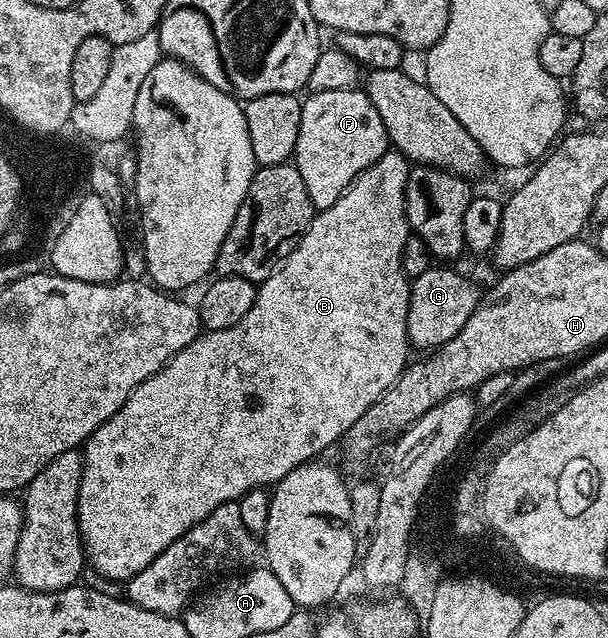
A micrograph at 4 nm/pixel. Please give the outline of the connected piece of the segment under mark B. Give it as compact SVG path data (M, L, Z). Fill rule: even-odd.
M389 148L373 166L368 166L357 179L350 184L331 204L331 208L318 210L314 213L307 232L302 234L299 244L274 270L273 275L257 286L255 304L239 324L231 324L231 328L222 330L205 330L195 341L183 348L159 372L155 372L139 388L127 396L123 408L111 416L83 444L83 480L79 484L79 500L77 501L77 527L81 533L81 544L85 548L85 557L90 567L94 566L105 578L124 584L134 578L167 544L175 544L183 532L187 532L195 524L199 524L219 504L237 502L244 494L252 490L272 488L276 486L287 472L307 461L316 459L328 446L344 439L353 427L371 408L390 390L395 380L405 370L410 361L411 347L407 336L407 310L409 308L409 292L411 279L403 272L403 244L411 236L407 212L405 211L405 189L411 162L397 149Z

